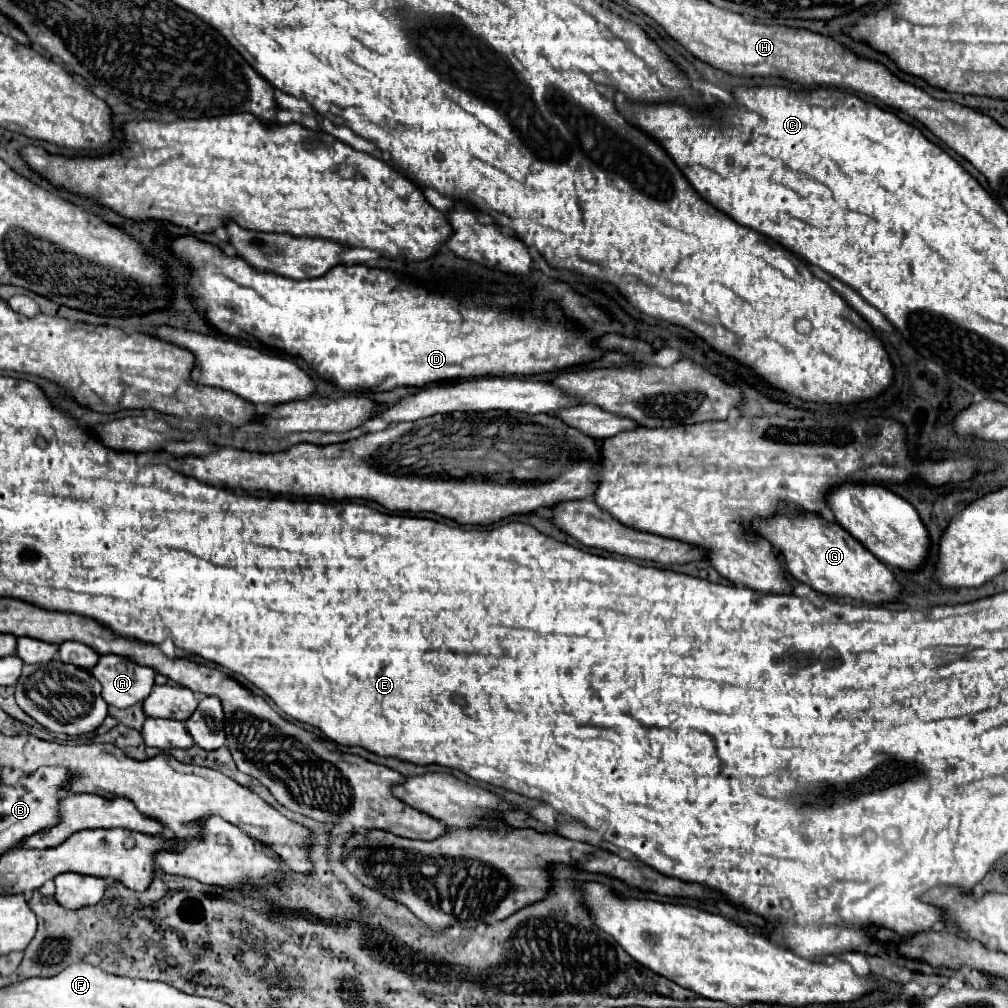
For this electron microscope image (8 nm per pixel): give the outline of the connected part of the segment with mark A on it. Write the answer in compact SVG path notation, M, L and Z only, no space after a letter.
M104 654L92 668L92 676L102 684L102 698L108 706L130 708L150 694L156 672L128 658Z

